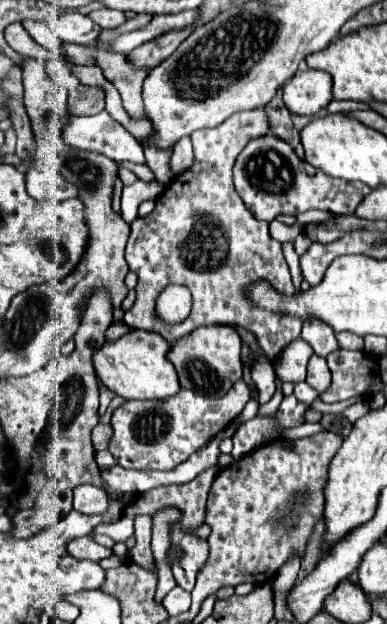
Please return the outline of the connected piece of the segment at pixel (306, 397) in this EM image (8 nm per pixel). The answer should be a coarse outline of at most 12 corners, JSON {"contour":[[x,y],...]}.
{"contour":[[310,384],[294,386],[298,402],[312,406],[318,392]]}

